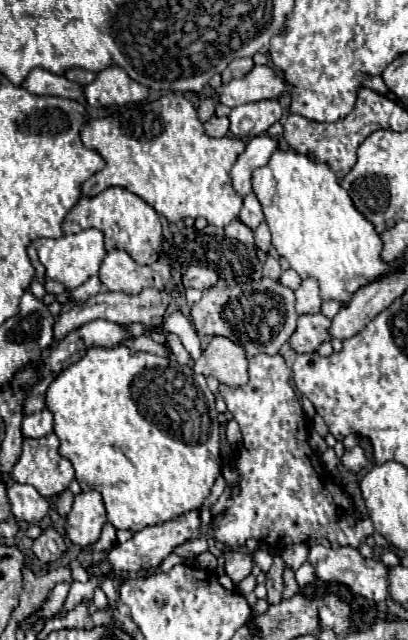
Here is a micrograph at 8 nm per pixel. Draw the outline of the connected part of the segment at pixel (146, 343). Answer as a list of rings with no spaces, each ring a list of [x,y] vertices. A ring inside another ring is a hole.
[[[140,335],[140,337],[134,337],[130,341],[124,343],[126,347],[130,349],[138,349],[138,351],[148,351],[148,353],[154,353],[154,355],[160,355],[160,357],[168,357],[170,355],[170,349],[162,343],[156,343],[152,337],[148,335]]]

